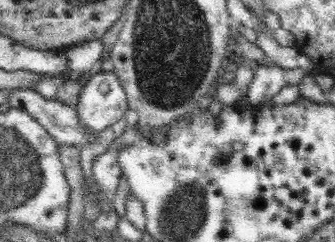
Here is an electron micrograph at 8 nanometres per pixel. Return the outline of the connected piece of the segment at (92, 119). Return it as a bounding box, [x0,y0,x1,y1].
[75,68,127,137]

